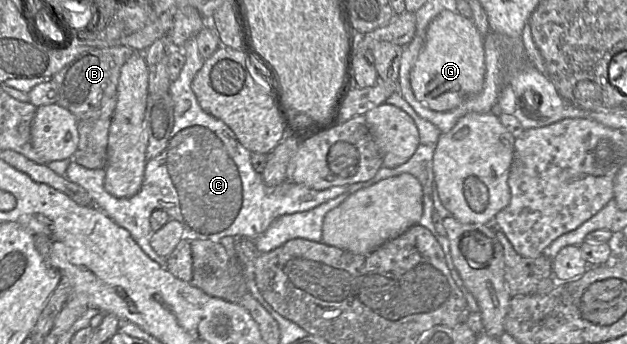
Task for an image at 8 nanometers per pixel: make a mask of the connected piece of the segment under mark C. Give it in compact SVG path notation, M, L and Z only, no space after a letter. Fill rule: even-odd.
M195 36L183 44L182 52L185 57L184 66L177 79L171 82L168 90L174 104L172 134L163 152L148 160L139 192L131 198L117 198L111 195L104 187L105 168L87 169L71 160L65 173L70 181L86 190L99 210L126 229L140 248L162 267L166 266L166 258L156 254L150 246L150 237L154 233L150 225L150 216L155 210L164 210L171 220L180 222L184 226L183 238L186 239L213 242L219 242L227 236L255 239L263 234L277 218L311 210L345 193L348 187L344 185L315 190L288 180L273 187L265 185L261 174L252 166L251 152L239 143L233 131L223 121L205 112L197 101L191 85L205 59L198 51Z

